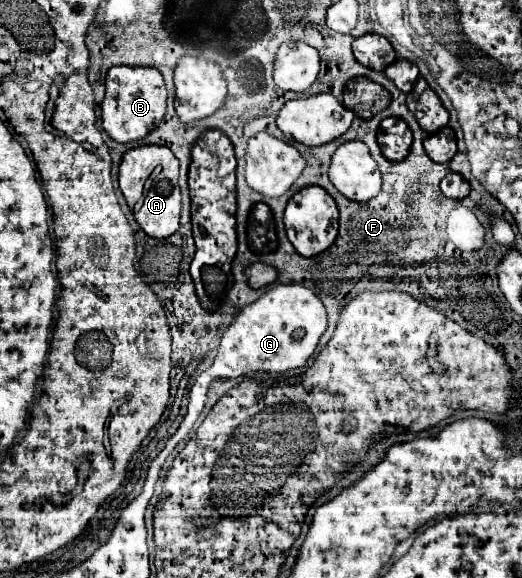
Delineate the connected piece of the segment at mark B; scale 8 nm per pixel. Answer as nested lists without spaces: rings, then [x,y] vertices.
[[[112,66],[106,74],[106,94],[102,100],[102,126],[116,142],[144,138],[166,114],[166,84],[156,68]]]

